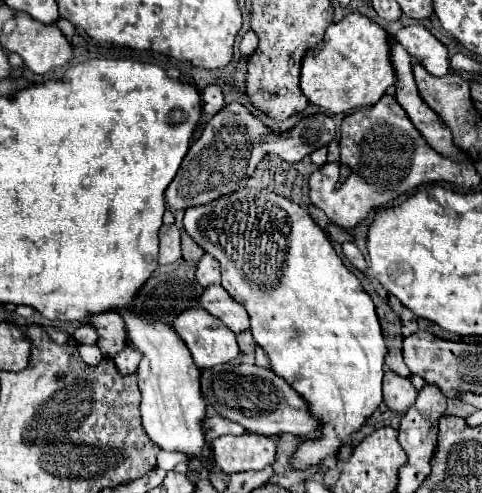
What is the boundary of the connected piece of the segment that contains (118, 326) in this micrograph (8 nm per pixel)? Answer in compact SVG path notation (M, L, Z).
M117 310L93 314L87 324L91 324L99 336L97 346L103 352L103 358L113 358L125 346L125 320Z

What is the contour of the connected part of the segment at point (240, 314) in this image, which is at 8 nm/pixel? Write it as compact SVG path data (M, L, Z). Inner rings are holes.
M207 286L201 296L201 306L219 318L223 324L227 324L235 334L249 328L249 314L241 304L237 304L223 286Z

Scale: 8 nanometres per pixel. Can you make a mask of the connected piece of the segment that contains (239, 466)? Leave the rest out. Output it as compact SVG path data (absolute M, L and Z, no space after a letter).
M259 434L221 436L211 442L215 464L227 472L261 470L275 460L275 440Z

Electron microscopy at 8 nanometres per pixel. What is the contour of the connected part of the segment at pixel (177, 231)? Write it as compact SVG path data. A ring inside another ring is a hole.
M171 224L171 226L161 226L159 230L159 264L171 264L181 258L181 228Z

